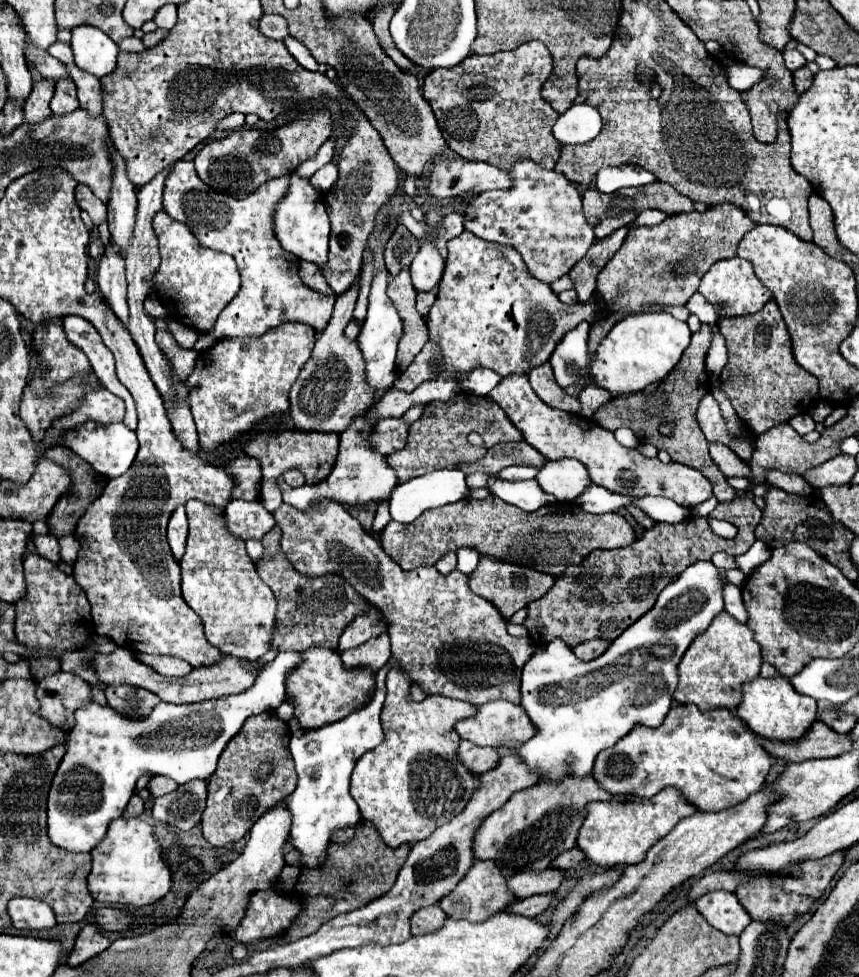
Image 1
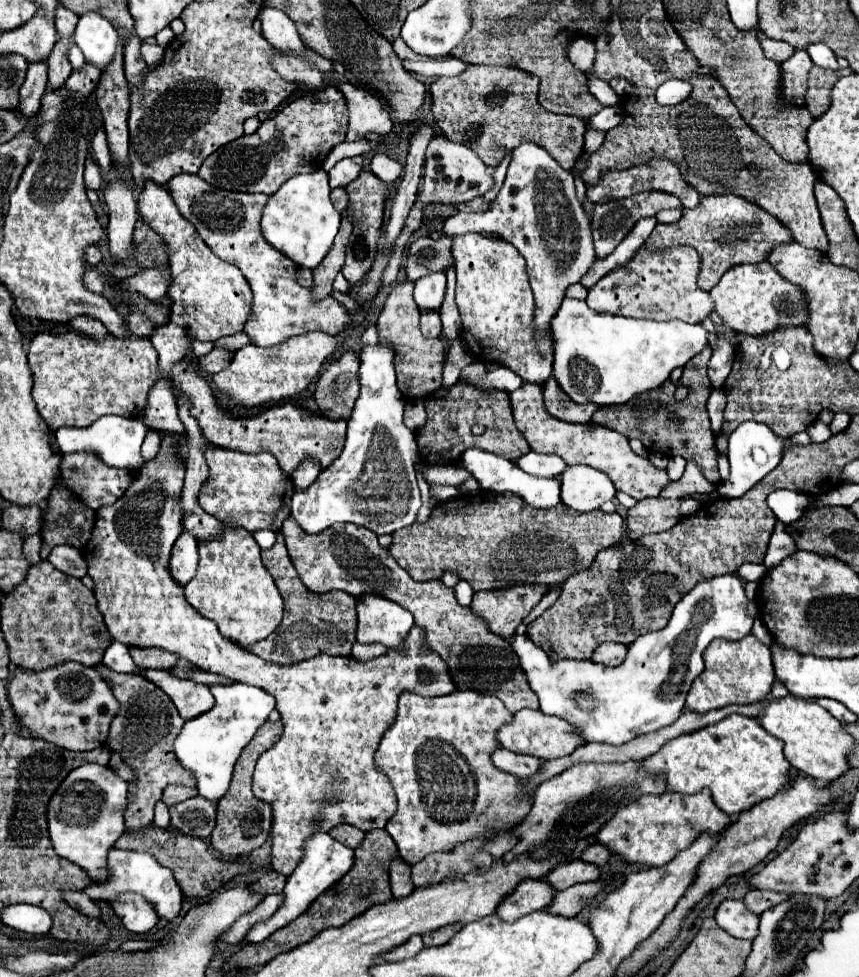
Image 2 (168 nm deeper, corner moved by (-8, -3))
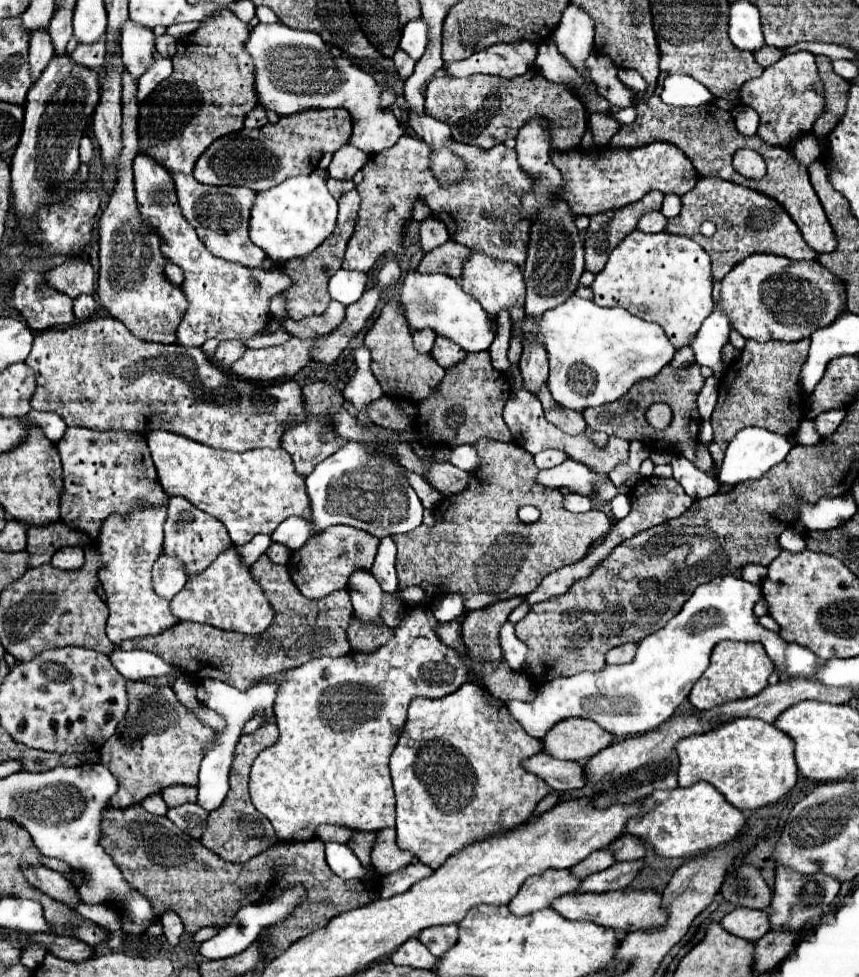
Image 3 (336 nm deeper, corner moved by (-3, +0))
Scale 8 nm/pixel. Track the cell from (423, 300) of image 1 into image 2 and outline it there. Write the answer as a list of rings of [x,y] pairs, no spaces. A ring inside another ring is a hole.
[[[428,311],[420,317],[420,331],[424,337],[440,337],[442,333],[442,323],[440,323],[440,315],[434,311]]]

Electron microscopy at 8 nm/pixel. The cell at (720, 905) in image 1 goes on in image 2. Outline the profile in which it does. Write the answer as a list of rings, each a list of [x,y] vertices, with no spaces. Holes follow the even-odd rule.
[[[728,899],[720,903],[714,919],[732,937],[752,941],[758,935],[758,915],[748,911],[742,901]]]

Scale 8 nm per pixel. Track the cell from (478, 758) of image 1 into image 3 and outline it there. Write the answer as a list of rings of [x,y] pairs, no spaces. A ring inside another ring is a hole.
[[[535,754],[525,758],[521,766],[537,778],[545,780],[547,786],[555,792],[583,786],[583,766],[579,762],[565,762],[547,754]]]

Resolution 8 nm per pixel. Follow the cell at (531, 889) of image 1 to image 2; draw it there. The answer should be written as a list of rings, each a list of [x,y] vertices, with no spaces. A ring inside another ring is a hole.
[[[568,861],[562,863],[560,867],[556,867],[554,871],[550,871],[544,879],[556,889],[556,891],[564,891],[576,883],[586,883],[586,881],[596,881],[600,877],[600,867],[588,861]]]

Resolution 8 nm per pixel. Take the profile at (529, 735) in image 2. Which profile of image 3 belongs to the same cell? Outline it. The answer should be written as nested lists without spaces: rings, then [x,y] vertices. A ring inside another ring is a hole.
[[[565,718],[557,722],[543,738],[543,752],[559,760],[587,760],[609,746],[613,734],[605,732],[587,718]]]

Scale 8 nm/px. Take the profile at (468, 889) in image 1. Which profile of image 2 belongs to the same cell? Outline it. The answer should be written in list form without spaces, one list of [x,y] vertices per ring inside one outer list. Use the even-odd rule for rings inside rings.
[[[526,879],[522,881],[514,893],[510,893],[498,907],[496,917],[504,921],[516,921],[528,913],[542,911],[554,899],[552,885],[544,879]]]

